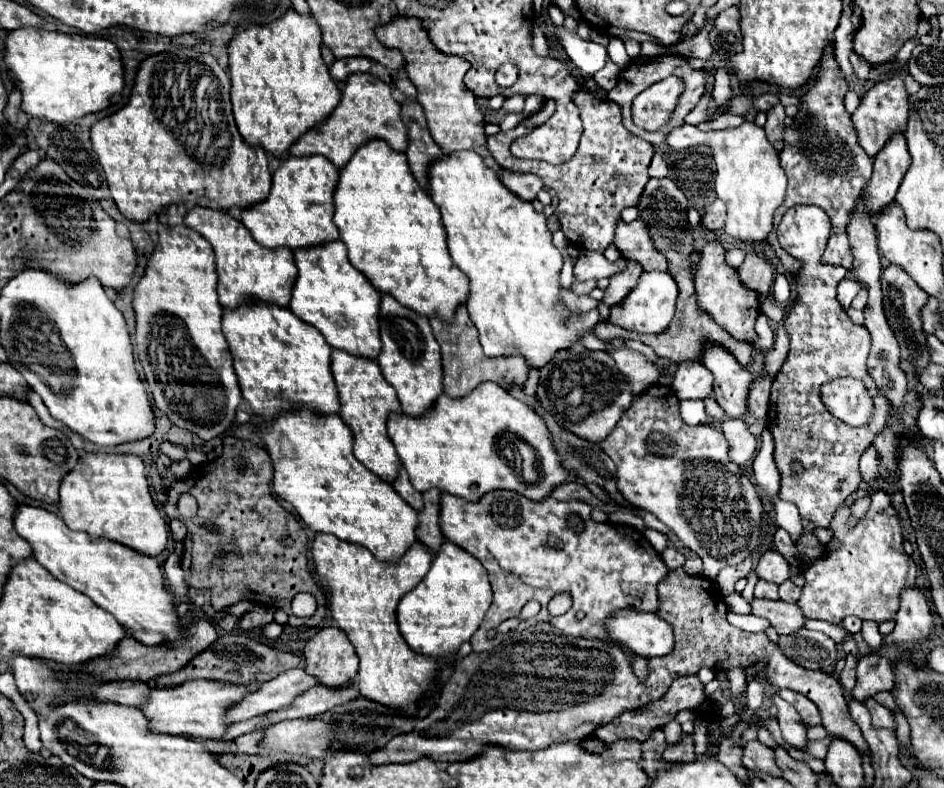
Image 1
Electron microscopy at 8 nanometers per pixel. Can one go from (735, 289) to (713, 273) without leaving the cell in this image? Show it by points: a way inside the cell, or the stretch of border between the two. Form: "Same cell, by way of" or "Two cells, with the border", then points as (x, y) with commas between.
Same cell, by way of (725, 283)

